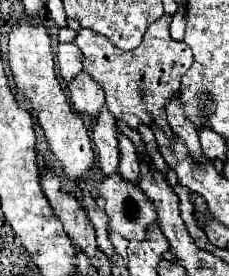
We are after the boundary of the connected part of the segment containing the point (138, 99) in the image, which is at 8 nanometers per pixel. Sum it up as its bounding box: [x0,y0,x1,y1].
[75,16,193,138]

